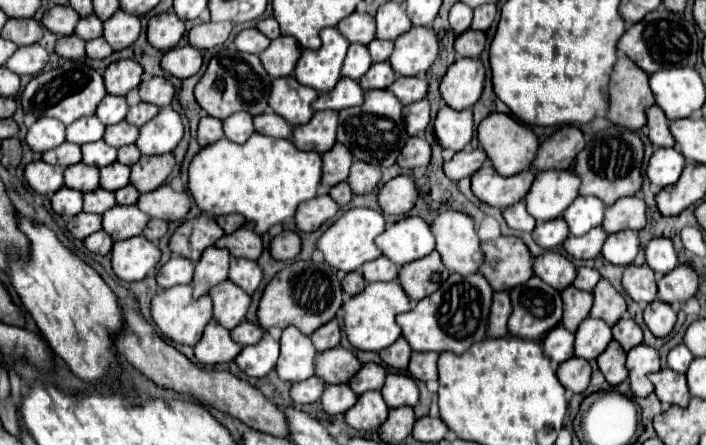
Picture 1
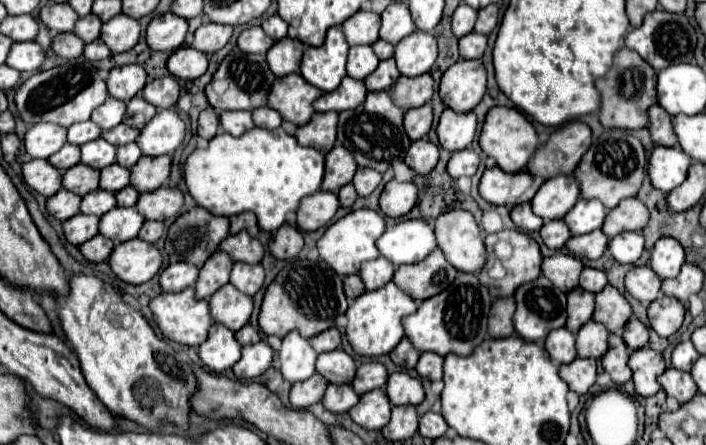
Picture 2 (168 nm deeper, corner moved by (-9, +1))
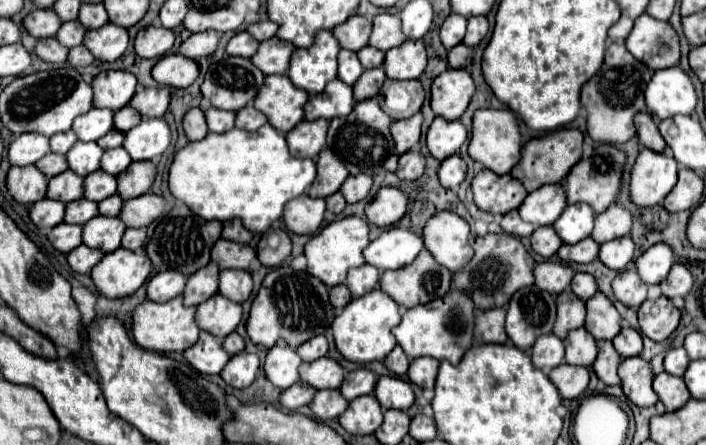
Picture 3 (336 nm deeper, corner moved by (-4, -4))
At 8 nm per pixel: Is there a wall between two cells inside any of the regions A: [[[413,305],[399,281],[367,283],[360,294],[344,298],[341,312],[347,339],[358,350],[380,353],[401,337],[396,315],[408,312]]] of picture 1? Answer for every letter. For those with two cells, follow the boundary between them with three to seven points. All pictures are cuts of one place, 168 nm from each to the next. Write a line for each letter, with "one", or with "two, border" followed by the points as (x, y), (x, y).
A: one

